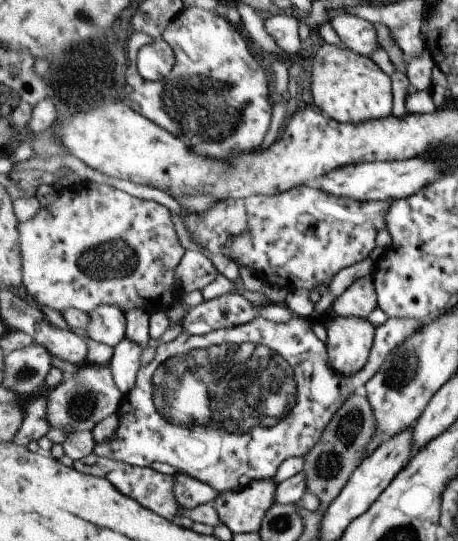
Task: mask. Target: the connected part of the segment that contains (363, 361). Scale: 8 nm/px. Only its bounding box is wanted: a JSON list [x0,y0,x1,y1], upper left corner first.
[325,315,377,373]

